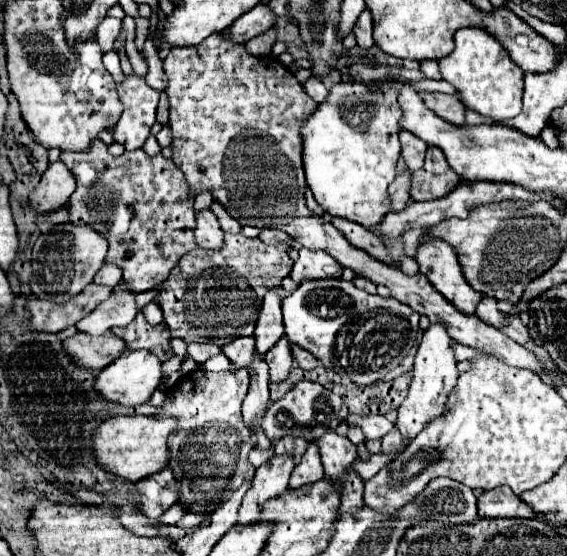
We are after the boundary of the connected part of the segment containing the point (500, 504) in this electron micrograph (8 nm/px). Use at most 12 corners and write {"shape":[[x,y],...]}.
{"shape":[[507,485],[483,491],[479,517],[533,519]]}

